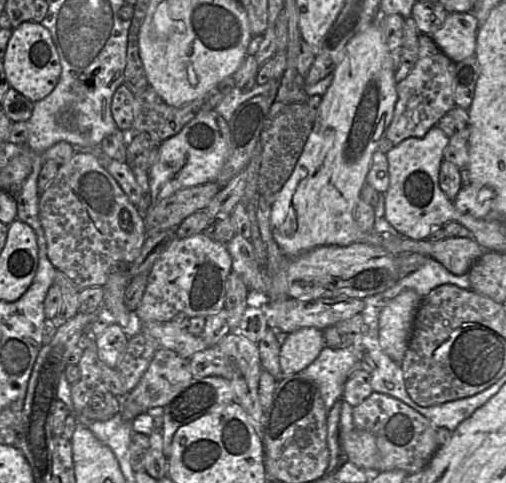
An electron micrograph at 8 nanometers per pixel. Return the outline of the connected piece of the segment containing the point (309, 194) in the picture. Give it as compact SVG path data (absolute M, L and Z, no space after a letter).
M373 22L358 32L346 45L344 57L333 72L333 80L322 96L314 125L303 151L288 178L271 205L270 225L274 240L287 259L297 257L309 250L324 245L347 246L366 243L397 254L419 253L439 261L455 275L465 274L485 250L473 238L450 237L439 241L414 240L390 233L363 232L354 218L354 210L360 190L366 182L373 153L379 141L385 137L397 101L392 59L381 26Z

